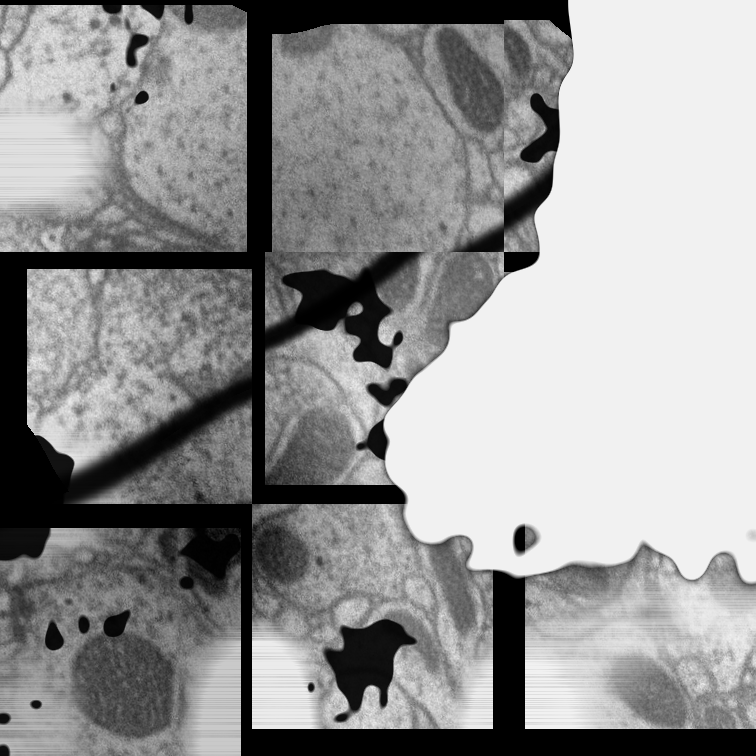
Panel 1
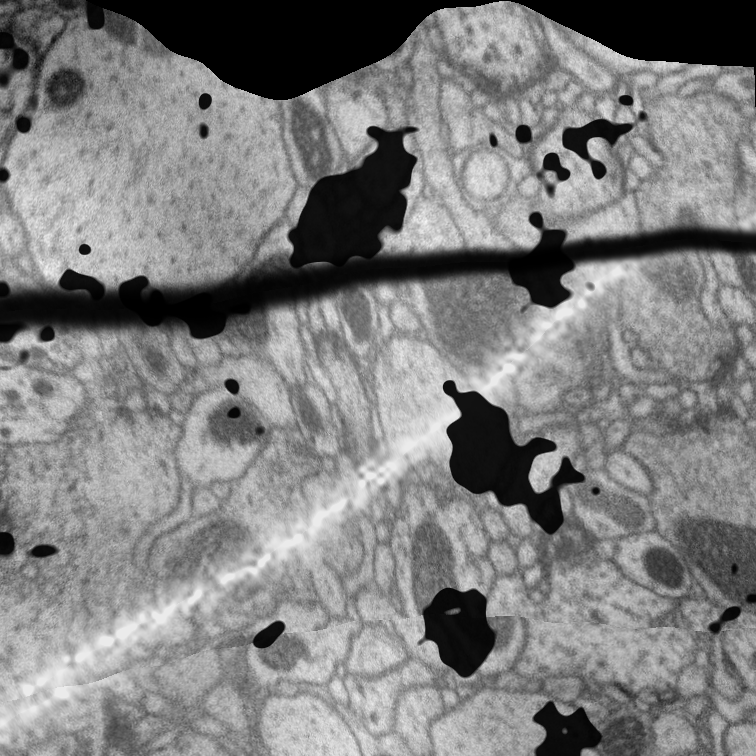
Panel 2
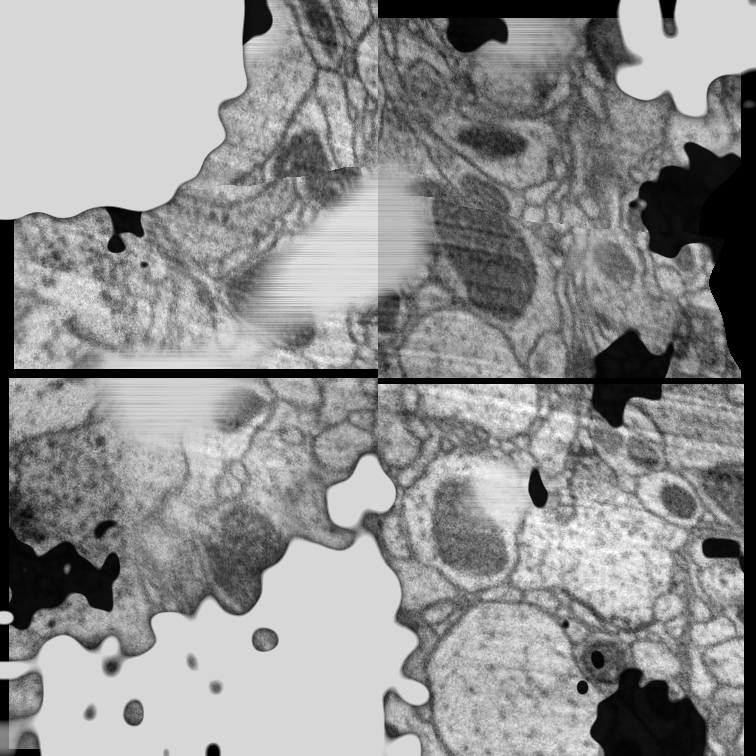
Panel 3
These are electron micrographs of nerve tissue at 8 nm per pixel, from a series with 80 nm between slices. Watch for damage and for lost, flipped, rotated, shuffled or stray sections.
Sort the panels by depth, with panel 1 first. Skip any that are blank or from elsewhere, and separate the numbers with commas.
1, 3, 2

